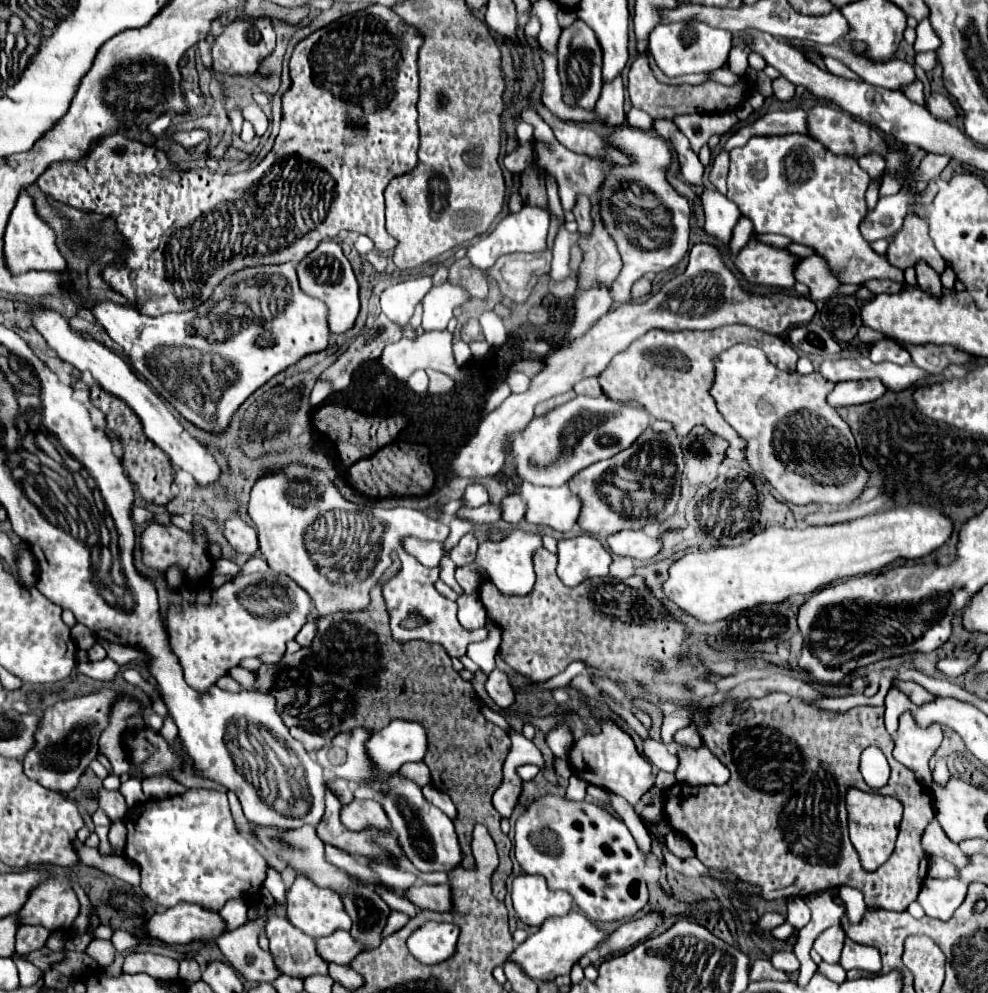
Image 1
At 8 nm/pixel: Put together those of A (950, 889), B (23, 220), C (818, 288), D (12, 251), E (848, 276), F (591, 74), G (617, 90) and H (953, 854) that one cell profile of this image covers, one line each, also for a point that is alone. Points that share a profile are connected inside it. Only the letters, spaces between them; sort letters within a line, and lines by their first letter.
A
B D
C
E
F
G
H

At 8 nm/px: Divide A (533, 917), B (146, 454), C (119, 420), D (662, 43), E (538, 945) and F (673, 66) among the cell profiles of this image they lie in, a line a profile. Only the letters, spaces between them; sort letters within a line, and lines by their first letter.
A
B C
D F
E

